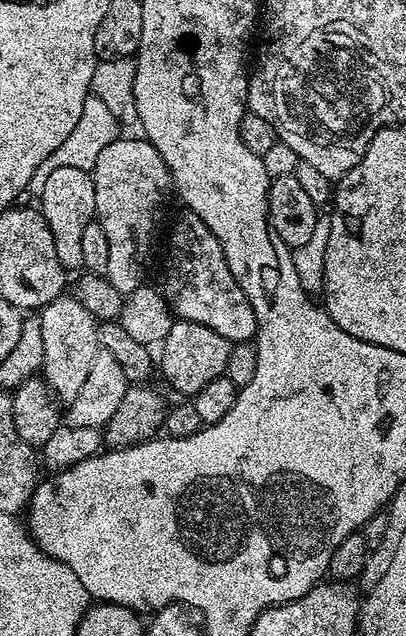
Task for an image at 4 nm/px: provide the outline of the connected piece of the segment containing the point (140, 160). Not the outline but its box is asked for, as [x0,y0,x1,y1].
[92,137,172,297]

